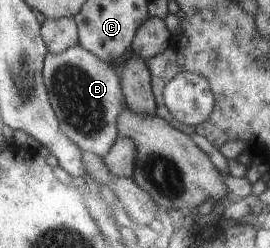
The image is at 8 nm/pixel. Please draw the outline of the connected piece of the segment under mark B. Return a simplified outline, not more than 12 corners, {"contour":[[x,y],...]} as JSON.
{"contour":[[75,45],[42,75],[61,132],[107,158],[126,107],[120,73]]}

